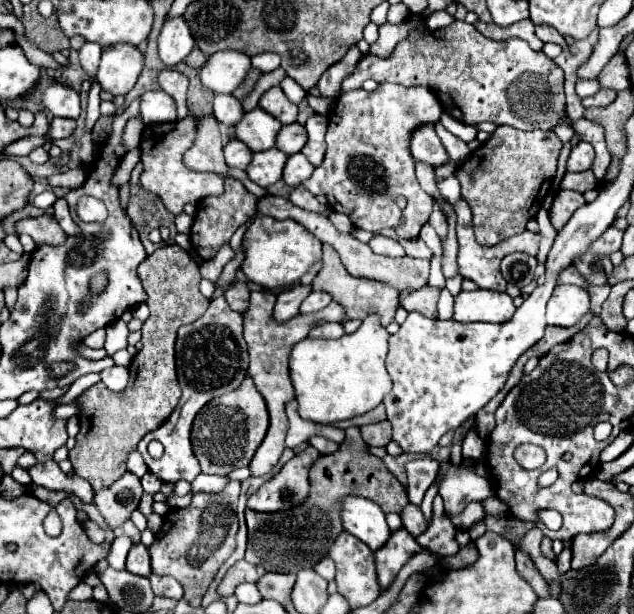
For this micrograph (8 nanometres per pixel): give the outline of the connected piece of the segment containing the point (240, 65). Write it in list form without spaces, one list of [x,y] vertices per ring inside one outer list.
[[[239,51],[213,53],[203,65],[199,77],[213,93],[233,93],[245,83],[251,69],[251,59]]]

